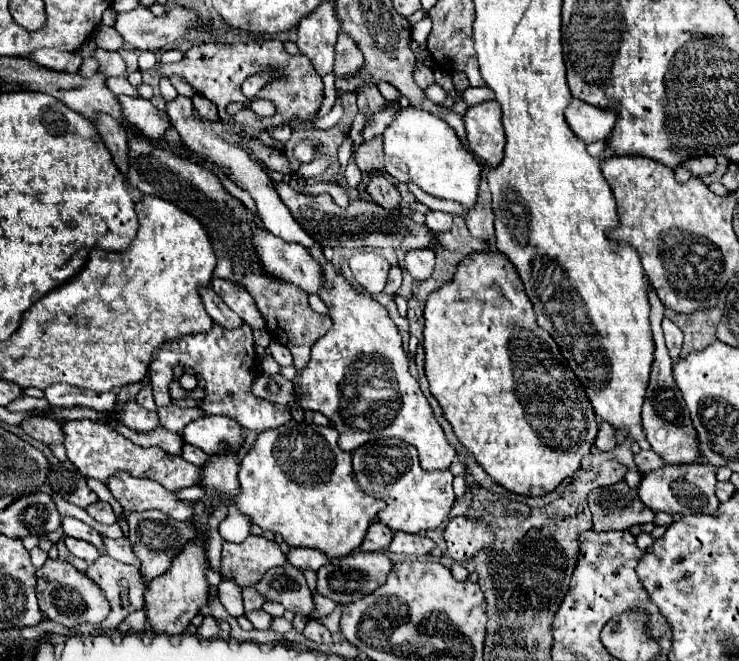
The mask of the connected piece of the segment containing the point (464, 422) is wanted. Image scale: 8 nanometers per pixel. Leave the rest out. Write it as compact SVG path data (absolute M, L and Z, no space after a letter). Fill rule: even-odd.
M492 252L472 254L472 256L464 258L456 270L454 280L448 282L444 288L440 288L440 292L432 292L428 296L426 308L424 308L424 356L426 356L424 372L426 372L428 384L430 384L430 392L438 400L456 438L476 458L476 462L506 490L522 494L522 496L544 496L548 492L552 492L556 486L560 486L562 480L574 476L574 472L580 468L580 460L586 454L590 454L590 448L598 434L598 422L596 422L594 408L586 396L586 390L576 380L576 374L572 372L572 368L562 358L560 348L552 340L552 336L536 324L532 304L522 288L522 280L516 276L516 270L512 268L512 264L508 264L508 260L504 256L500 256L498 252L496 254L492 254Z

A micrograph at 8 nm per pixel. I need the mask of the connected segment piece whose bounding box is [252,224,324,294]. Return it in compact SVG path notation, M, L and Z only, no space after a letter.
M260 224L252 226L252 246L258 254L260 260L260 268L266 276L274 278L274 280L284 280L290 284L300 286L302 290L306 290L308 294L318 294L318 290L324 286L324 278L320 272L320 266L316 264L316 260L312 260L310 252L300 246L300 244L292 244L292 242L284 242L278 236L270 234L266 228L262 228Z

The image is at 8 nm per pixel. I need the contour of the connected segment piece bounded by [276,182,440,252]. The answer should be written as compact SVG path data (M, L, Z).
M276 182L276 190L284 204L290 208L296 222L320 244L332 248L394 248L394 250L416 250L416 248L432 248L436 250L440 244L434 234L426 228L426 224L414 222L410 216L398 210L386 210L376 202L368 202L364 198L354 198L346 208L340 208L328 194L320 196L304 196L294 192L286 182Z

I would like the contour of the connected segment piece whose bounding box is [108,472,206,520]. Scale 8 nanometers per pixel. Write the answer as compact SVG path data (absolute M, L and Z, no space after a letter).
M126 472L112 476L108 488L128 514L158 508L176 520L190 520L206 510L202 502L196 504L196 502L180 500L176 492L166 490L162 484L150 478L132 478Z

